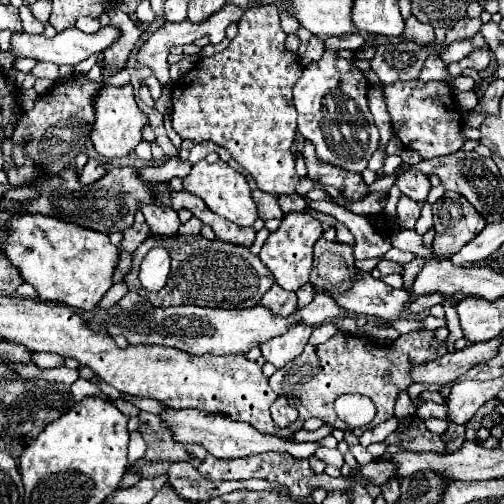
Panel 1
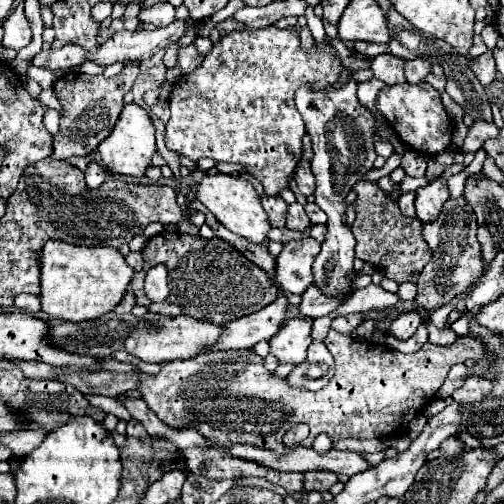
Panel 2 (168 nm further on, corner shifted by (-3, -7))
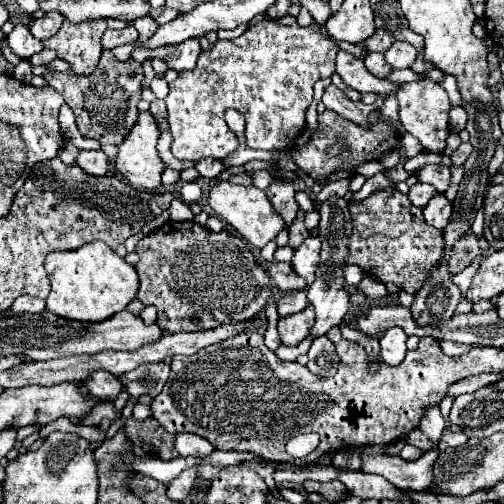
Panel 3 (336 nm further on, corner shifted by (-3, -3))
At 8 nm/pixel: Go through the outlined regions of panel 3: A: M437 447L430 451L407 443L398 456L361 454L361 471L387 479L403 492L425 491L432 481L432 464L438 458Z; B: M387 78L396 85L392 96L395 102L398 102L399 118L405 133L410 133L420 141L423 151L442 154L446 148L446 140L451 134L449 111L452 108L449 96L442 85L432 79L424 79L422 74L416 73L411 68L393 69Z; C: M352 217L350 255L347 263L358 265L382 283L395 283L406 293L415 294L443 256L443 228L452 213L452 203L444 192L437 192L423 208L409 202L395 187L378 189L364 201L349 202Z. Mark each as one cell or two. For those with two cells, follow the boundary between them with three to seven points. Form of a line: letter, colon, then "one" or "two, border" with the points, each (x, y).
A: two, border (424, 451), (414, 460), (405, 460), (398, 456)
B: two, border (424, 79), (399, 82), (396, 85)
C: two, border (423, 208), (422, 215), (425, 221), (429, 225), (442, 230)

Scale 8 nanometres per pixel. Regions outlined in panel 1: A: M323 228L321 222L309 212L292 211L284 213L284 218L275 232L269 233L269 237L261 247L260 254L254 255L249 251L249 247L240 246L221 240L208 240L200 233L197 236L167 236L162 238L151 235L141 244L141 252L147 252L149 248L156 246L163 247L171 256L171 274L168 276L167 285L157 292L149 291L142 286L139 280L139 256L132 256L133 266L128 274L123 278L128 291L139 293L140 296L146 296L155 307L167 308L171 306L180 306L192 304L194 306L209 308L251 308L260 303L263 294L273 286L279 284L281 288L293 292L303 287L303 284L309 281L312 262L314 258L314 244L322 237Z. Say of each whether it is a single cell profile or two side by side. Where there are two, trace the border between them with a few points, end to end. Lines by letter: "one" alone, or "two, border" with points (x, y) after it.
A: two, border (258, 255), (260, 261), (268, 269), (276, 283)

